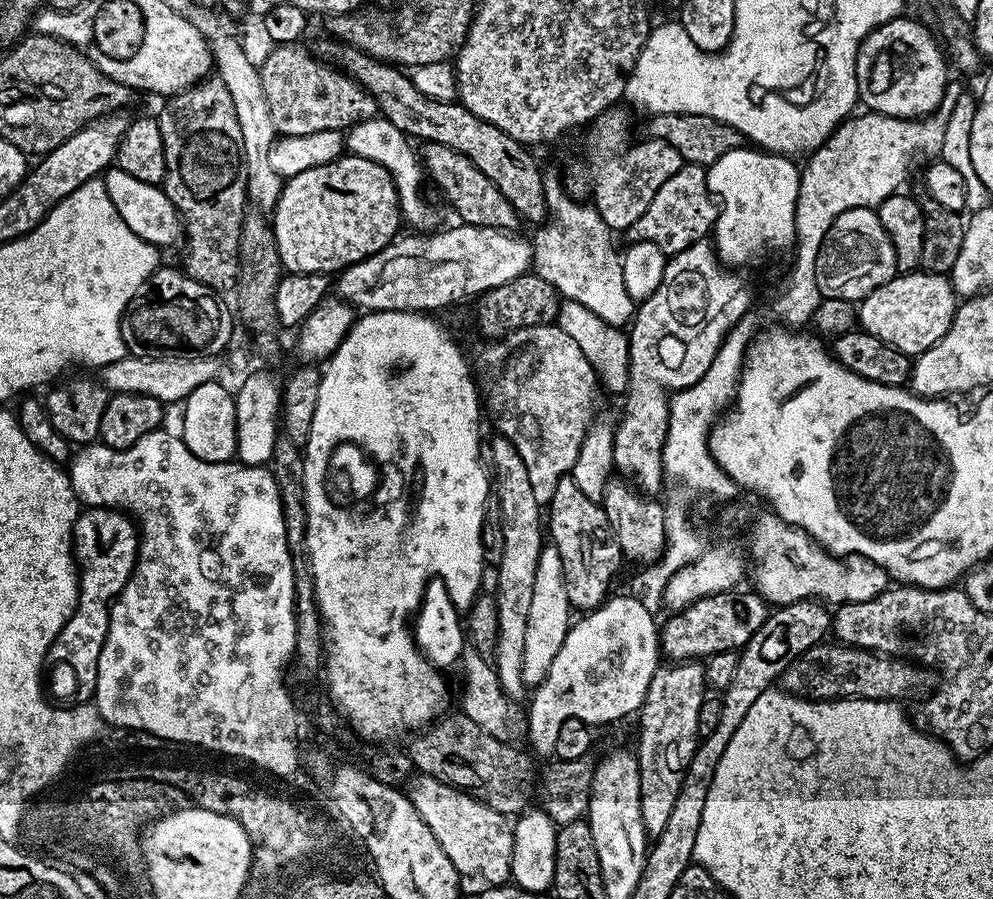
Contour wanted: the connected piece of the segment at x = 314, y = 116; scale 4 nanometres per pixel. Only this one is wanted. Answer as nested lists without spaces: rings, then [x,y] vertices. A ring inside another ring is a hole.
[[[303,43],[277,44],[272,53],[259,65],[262,78],[262,90],[266,102],[270,106],[270,118],[274,118],[274,126],[280,136],[301,136],[302,134],[318,134],[318,130],[334,130],[340,132],[365,118],[377,115],[376,99],[361,88],[352,77],[347,76],[331,64],[324,64],[316,59],[311,51],[303,48]]]

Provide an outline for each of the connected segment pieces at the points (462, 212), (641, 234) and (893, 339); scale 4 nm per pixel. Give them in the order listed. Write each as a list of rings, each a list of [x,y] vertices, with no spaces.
[[[425,143],[423,148],[422,168],[427,179],[429,176],[440,187],[441,194],[452,203],[453,210],[461,216],[459,219],[463,223],[476,224],[479,228],[505,230],[516,230],[519,229],[516,227],[521,227],[522,221],[516,214],[516,208],[504,197],[502,190],[498,190],[498,186],[494,186],[494,182],[490,182],[490,178],[486,178],[486,174],[478,170],[478,166],[474,166],[470,157],[441,144]]]
[[[684,162],[673,176],[658,186],[658,194],[654,194],[650,206],[646,206],[642,218],[626,229],[626,236],[631,243],[654,242],[665,254],[675,254],[705,239],[715,229],[717,215],[718,204],[708,189],[705,165]]]
[[[923,270],[905,272],[859,301],[858,324],[874,338],[882,338],[882,342],[915,358],[930,350],[950,330],[957,307],[958,297],[947,275]]]

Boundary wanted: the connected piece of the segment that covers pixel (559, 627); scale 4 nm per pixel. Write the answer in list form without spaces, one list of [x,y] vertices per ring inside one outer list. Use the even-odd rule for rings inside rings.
[[[545,543],[538,558],[538,572],[534,574],[534,595],[530,602],[530,618],[526,618],[526,650],[522,650],[522,678],[525,685],[543,682],[570,627],[570,605],[562,574],[562,558],[552,543]]]

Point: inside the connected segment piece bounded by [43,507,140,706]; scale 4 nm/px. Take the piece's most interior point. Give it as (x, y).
(105, 540)

